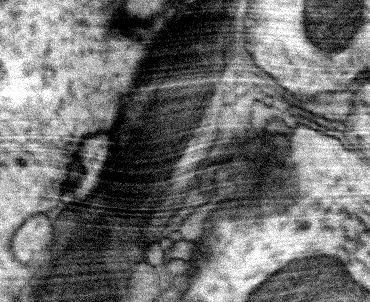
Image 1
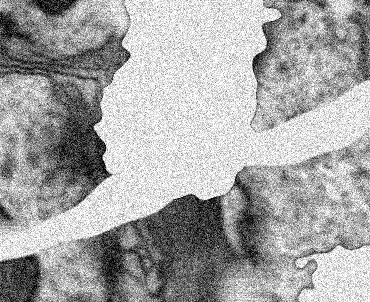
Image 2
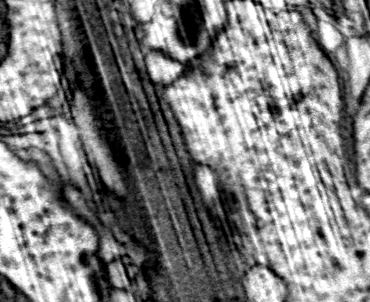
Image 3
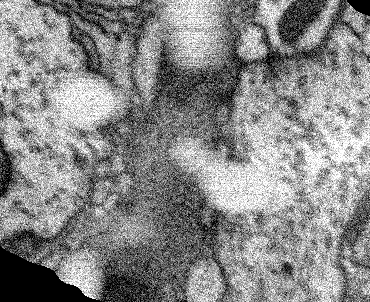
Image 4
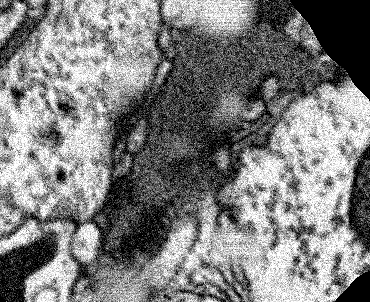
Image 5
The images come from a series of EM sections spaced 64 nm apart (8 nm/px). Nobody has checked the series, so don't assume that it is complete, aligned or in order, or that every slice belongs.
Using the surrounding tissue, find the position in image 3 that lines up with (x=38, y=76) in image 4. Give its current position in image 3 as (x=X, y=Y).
(x=16, y=209)

